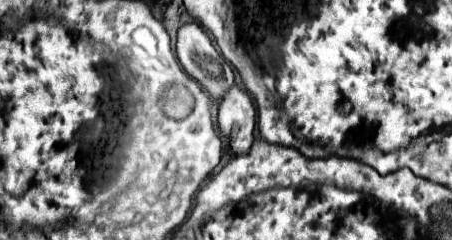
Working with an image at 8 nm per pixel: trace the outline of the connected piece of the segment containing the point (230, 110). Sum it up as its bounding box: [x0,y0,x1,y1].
[217,85,255,155]

